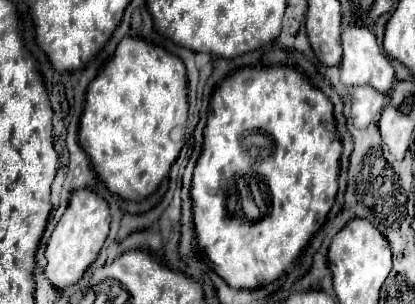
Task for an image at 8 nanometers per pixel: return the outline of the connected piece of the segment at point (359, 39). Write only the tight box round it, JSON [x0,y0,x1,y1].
[340,26,394,94]

